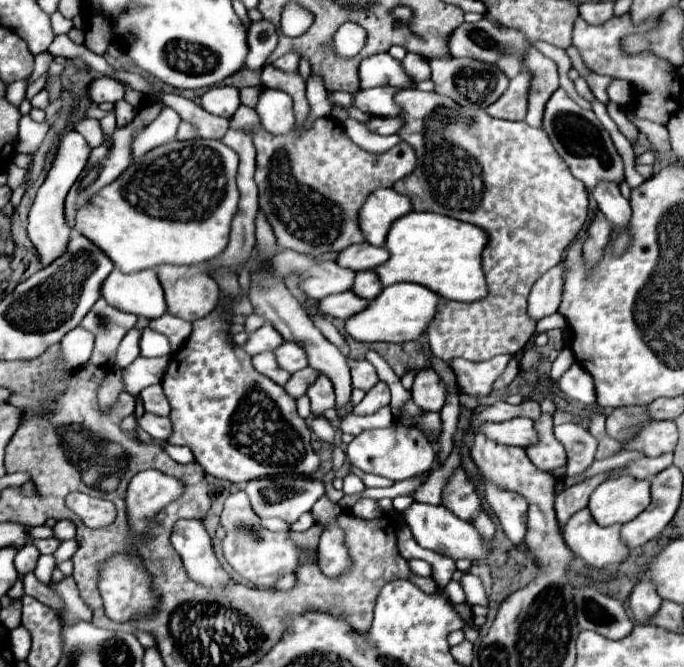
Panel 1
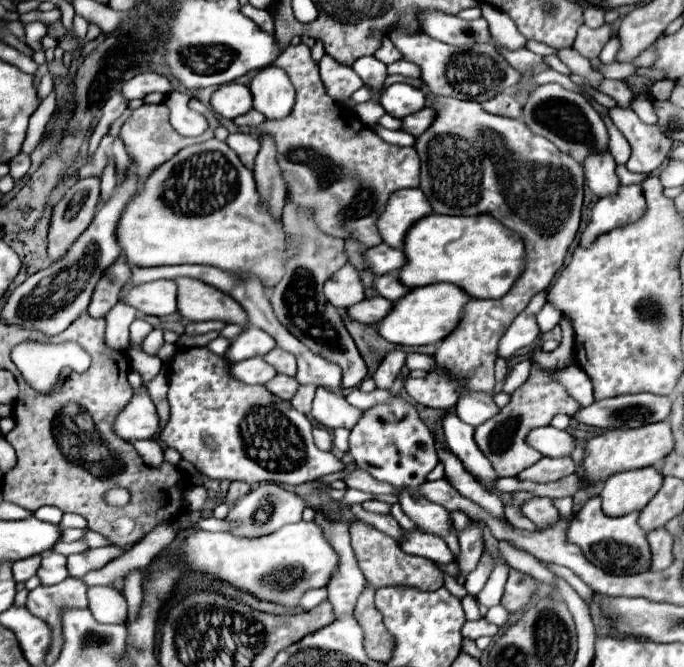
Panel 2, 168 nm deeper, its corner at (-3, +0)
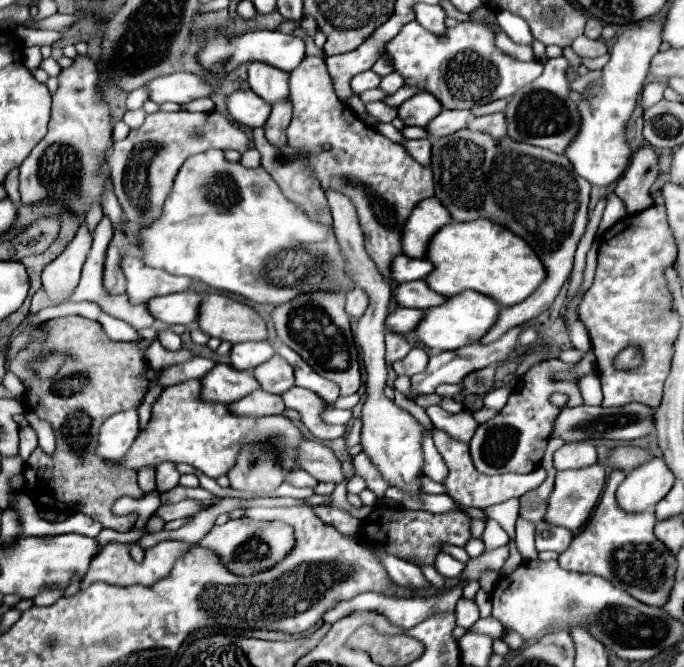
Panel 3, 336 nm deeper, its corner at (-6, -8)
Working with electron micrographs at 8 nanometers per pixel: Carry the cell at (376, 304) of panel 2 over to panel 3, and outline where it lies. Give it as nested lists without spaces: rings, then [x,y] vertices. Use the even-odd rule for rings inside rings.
[[[398,308],[394,314],[386,318],[386,326],[394,332],[410,334],[414,332],[414,324],[422,320],[422,310],[412,310],[412,308]]]

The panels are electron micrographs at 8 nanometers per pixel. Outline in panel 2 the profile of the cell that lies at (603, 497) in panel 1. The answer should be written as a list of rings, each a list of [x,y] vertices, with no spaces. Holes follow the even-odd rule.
[[[653,466],[613,474],[605,480],[605,486],[599,494],[603,512],[613,518],[639,512],[659,492],[661,484],[663,474]]]

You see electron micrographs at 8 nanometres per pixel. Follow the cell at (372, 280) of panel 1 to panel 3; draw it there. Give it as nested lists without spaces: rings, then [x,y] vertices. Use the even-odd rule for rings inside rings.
[[[416,280],[416,282],[398,284],[396,300],[404,308],[426,310],[426,308],[434,308],[434,304],[442,304],[442,300],[446,300],[446,296],[440,296],[438,292],[428,288],[428,284],[424,280]]]

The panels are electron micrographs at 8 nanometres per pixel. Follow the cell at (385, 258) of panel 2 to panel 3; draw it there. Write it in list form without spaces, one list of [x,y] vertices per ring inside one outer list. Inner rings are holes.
[[[398,256],[392,262],[392,276],[396,282],[410,282],[410,280],[422,280],[434,270],[432,262],[422,258],[422,260],[410,260],[408,256]]]

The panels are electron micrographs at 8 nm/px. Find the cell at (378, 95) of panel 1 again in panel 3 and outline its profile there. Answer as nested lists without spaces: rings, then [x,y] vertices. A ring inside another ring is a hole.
[[[418,92],[398,108],[398,118],[404,120],[406,126],[426,128],[426,124],[430,124],[430,120],[440,112],[442,104],[430,92]]]

